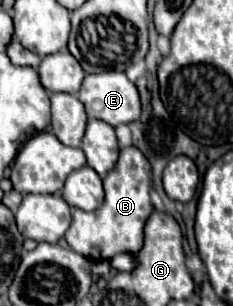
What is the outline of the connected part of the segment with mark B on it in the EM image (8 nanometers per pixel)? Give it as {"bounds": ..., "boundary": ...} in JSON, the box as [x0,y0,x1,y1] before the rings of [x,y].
{"bounds":[67,148,153,260],"boundary":[[[121,148],[119,160],[105,180],[105,202],[95,212],[75,212],[67,230],[69,246],[87,260],[109,260],[119,252],[137,252],[143,246],[143,224],[149,218],[153,204],[149,198],[151,164],[139,148]]]}

